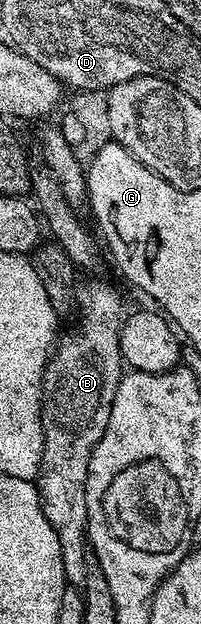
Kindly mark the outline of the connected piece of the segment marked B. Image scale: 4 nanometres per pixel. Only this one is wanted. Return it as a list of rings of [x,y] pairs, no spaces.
[[[90,281],[87,285],[79,284],[76,289],[76,301],[82,305],[82,322],[78,329],[63,332],[56,341],[56,351],[51,352],[50,360],[42,376],[42,462],[38,468],[36,484],[38,497],[42,500],[42,510],[60,539],[60,555],[64,559],[66,580],[71,586],[82,585],[84,570],[84,551],[88,548],[86,535],[86,480],[88,463],[94,445],[104,435],[108,427],[108,415],[112,411],[112,399],[116,387],[124,376],[122,348],[118,342],[118,330],[122,313],[122,301],[118,293],[106,281]]]

